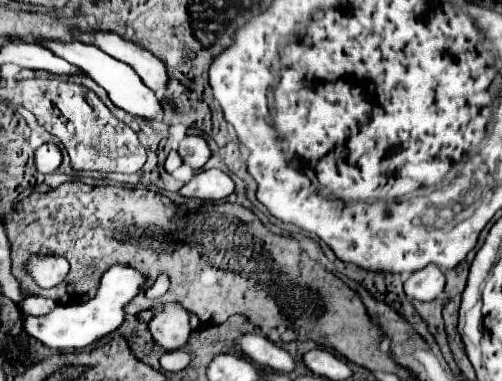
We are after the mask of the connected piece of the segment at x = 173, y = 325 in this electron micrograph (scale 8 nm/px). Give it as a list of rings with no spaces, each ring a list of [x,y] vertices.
[[[165,303],[155,307],[157,313],[149,323],[149,331],[157,345],[165,351],[175,351],[187,343],[191,333],[187,311],[179,303]]]

